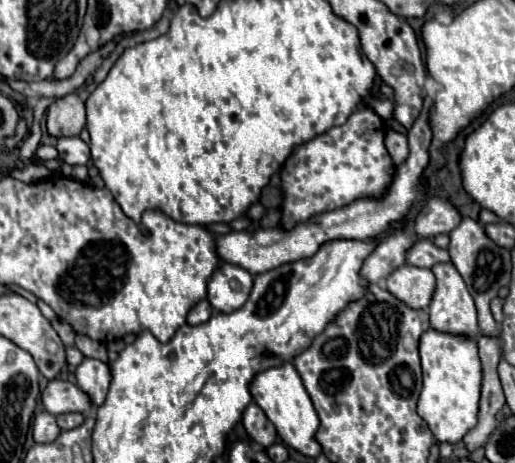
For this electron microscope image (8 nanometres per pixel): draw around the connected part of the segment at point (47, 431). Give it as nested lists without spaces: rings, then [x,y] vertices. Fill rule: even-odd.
[[[47,411],[39,413],[35,417],[35,423],[33,423],[33,439],[35,443],[51,443],[57,439],[57,435],[61,433],[61,429],[57,427],[57,421],[53,415],[49,415]]]

